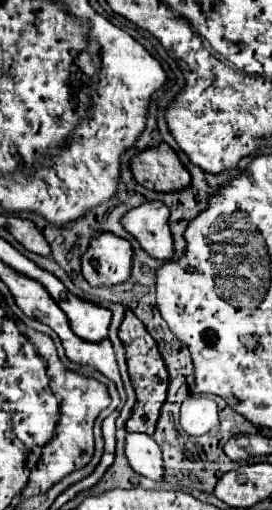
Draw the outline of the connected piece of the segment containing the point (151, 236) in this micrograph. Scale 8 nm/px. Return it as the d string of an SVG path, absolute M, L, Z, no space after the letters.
M145 202L123 216L123 226L137 238L141 248L159 260L173 258L173 238L169 230L169 208L163 202Z

